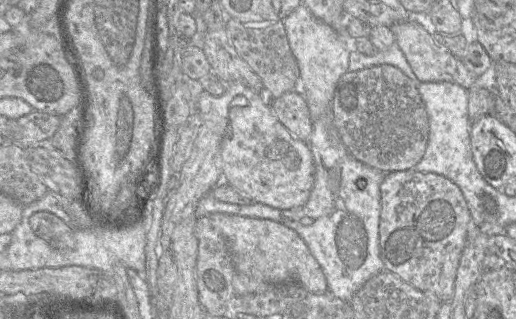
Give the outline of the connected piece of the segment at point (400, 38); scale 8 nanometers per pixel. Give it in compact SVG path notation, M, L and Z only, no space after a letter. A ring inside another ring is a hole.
M415 20L396 23L390 27L395 37L395 43L405 55L412 71L422 82L450 82L458 84L469 90L473 86L486 86L492 84L492 75L476 76L455 57L447 48L438 44L432 33L426 30Z

